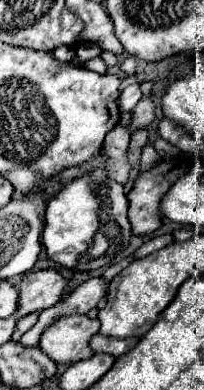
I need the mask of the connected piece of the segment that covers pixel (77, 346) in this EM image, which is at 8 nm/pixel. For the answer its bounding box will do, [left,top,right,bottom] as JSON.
[39,315,99,365]

